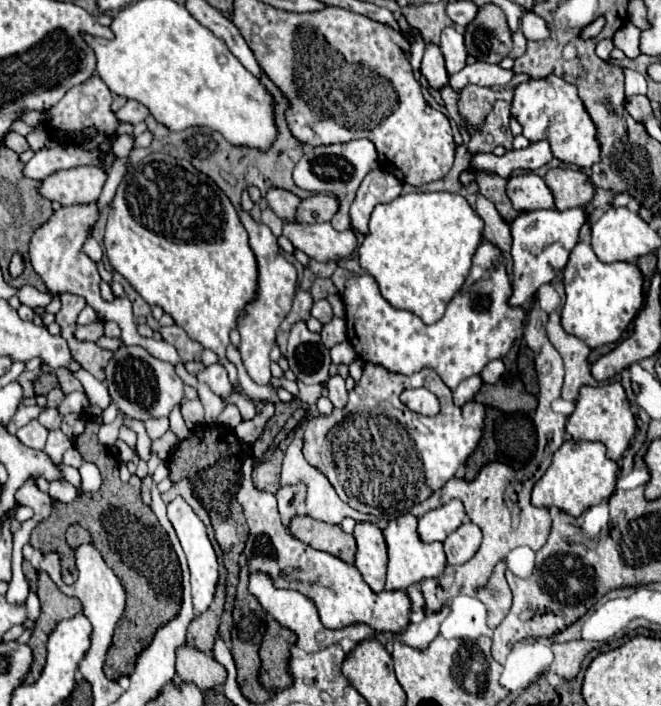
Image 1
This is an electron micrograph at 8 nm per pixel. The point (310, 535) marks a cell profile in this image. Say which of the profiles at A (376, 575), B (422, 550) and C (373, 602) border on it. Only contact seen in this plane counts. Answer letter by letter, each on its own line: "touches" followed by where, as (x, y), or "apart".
A: touches (355, 548)
B: apart
C: touches (318, 549)

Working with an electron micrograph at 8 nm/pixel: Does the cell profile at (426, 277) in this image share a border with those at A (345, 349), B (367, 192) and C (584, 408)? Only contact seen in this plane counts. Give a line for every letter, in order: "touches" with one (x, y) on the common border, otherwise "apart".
A: apart
B: touches (373, 210)
C: apart

